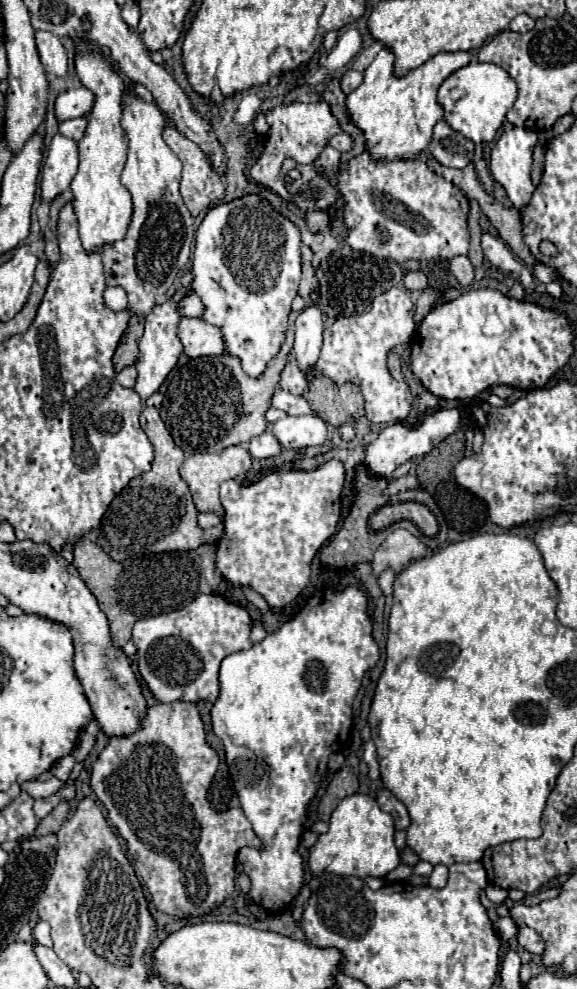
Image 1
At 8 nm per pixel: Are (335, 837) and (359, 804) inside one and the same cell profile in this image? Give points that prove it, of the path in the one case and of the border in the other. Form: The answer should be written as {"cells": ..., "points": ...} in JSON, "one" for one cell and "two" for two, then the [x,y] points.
{"cells":"one","points":[[343,827],[361,818]]}

